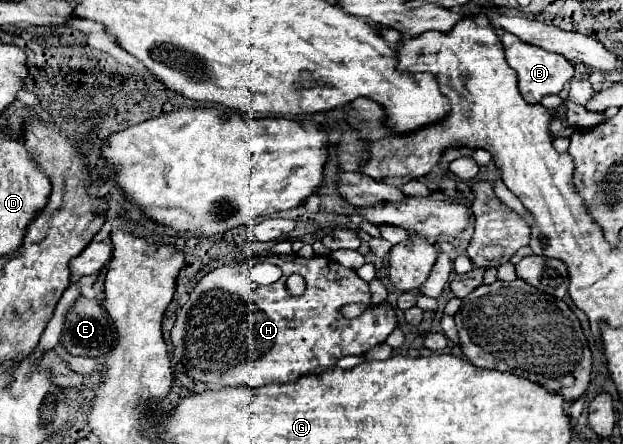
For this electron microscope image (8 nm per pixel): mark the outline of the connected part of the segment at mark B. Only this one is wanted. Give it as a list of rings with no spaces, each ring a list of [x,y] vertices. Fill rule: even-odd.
[[[507,34],[501,36],[501,42],[505,48],[507,64],[517,72],[519,92],[523,100],[527,100],[529,104],[539,104],[541,98],[547,94],[559,94],[563,86],[573,78],[573,66],[563,56],[551,54],[543,48],[535,48],[531,44],[523,44],[521,40],[515,40],[515,36],[507,36]]]

